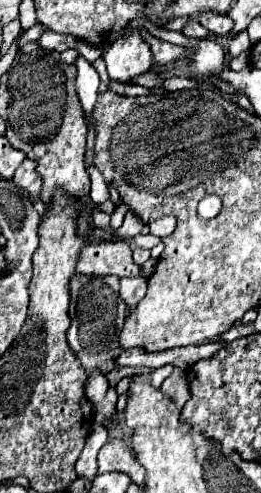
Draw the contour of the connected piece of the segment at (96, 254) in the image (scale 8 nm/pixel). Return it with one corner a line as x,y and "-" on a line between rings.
105,241
105,243
89,243
81,251
81,259
76,265
76,272
81,275
117,275
131,277
141,275
141,267
131,257
131,247
127,241

